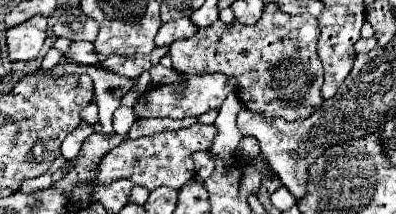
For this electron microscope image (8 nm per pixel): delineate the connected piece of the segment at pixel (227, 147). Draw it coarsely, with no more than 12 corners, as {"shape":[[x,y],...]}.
{"shape":[[238,94],[224,100],[214,126],[218,134],[210,152],[222,162],[234,162],[242,134],[236,114]]}

